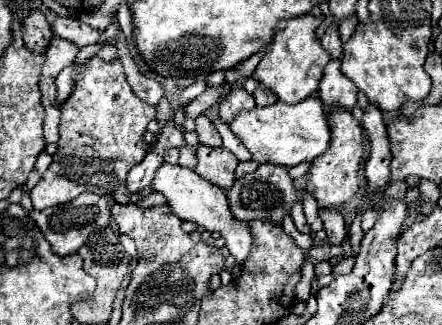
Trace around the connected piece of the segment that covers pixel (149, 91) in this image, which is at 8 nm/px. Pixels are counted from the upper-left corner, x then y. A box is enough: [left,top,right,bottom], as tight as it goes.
[115,30,163,106]

